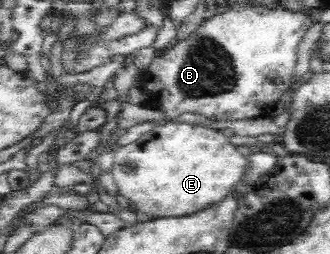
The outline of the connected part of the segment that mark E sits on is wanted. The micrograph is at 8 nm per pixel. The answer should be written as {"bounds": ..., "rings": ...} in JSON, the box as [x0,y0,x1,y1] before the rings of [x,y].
{"bounds":[110,120,249,219],"rings":[[[169,120],[164,125],[157,124],[133,144],[118,145],[113,152],[113,168],[110,172],[119,193],[135,204],[136,211],[151,215],[153,219],[189,216],[208,205],[217,204],[243,180],[249,166],[248,158],[236,147],[222,131]]]}

